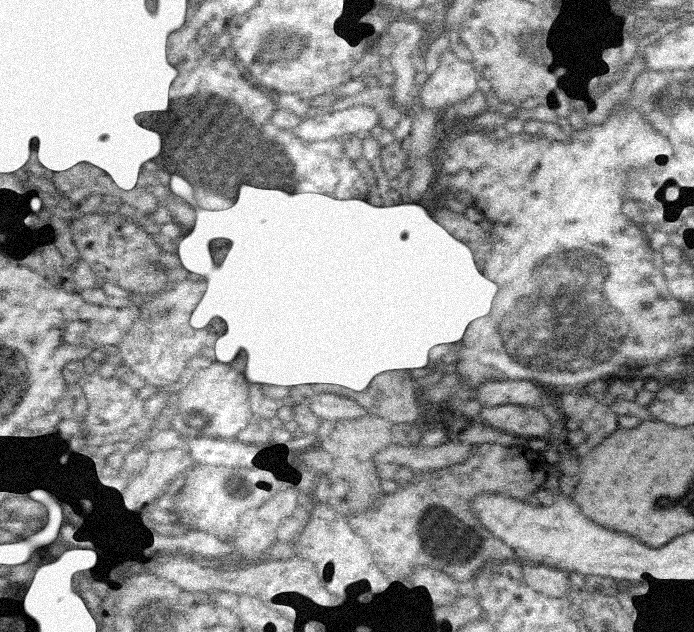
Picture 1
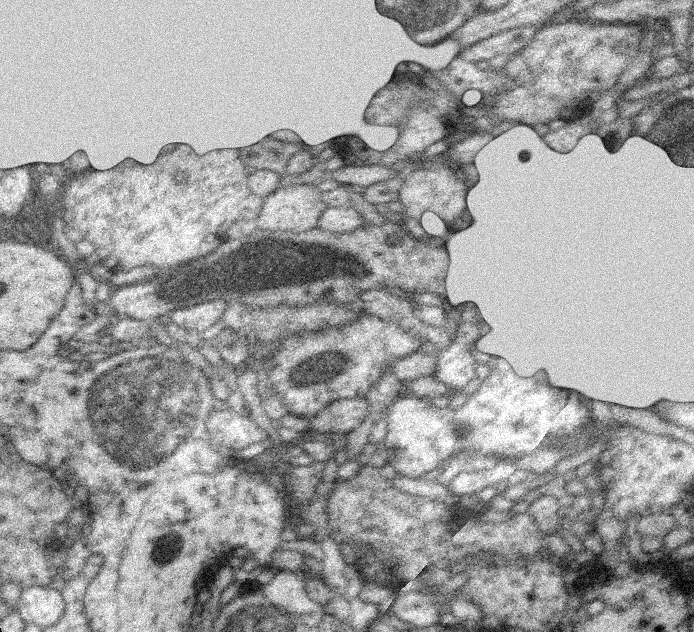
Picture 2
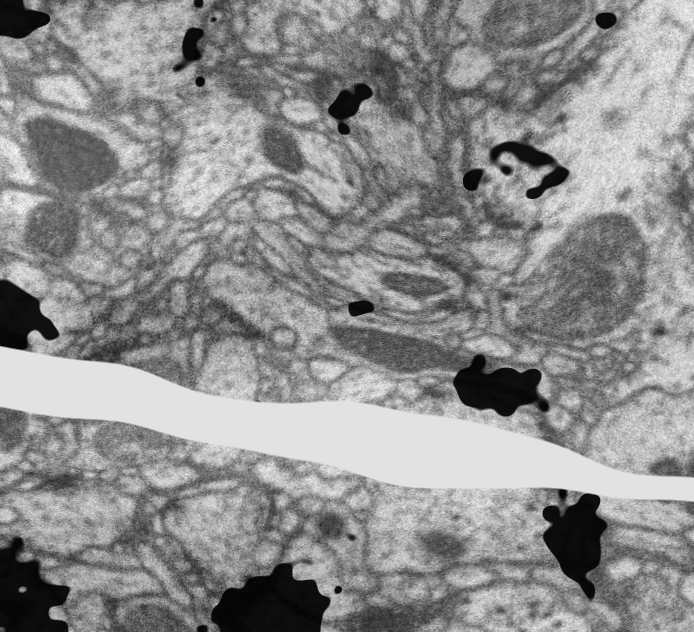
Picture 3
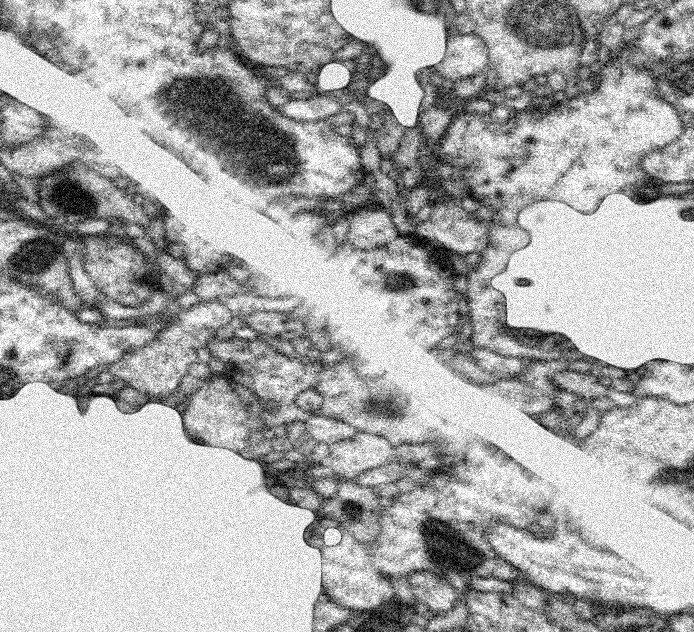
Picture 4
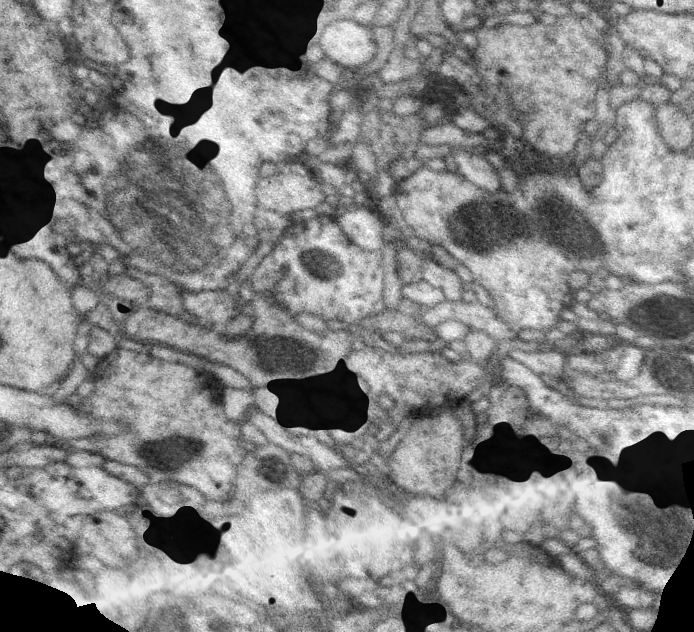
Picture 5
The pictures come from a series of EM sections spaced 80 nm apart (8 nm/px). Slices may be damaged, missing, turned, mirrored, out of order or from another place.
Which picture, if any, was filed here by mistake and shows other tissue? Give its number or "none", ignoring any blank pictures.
none

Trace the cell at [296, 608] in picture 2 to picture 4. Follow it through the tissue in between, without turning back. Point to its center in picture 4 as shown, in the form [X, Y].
[459, 57]

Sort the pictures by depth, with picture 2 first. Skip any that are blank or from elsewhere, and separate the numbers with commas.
2, 3, 5, 4, 1

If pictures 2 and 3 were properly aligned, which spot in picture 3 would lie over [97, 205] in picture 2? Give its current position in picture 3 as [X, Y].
[536, 532]

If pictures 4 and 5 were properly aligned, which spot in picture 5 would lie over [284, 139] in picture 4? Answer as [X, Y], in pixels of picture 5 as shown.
[472, 202]

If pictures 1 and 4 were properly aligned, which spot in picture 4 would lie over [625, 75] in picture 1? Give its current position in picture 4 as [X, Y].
[627, 53]

